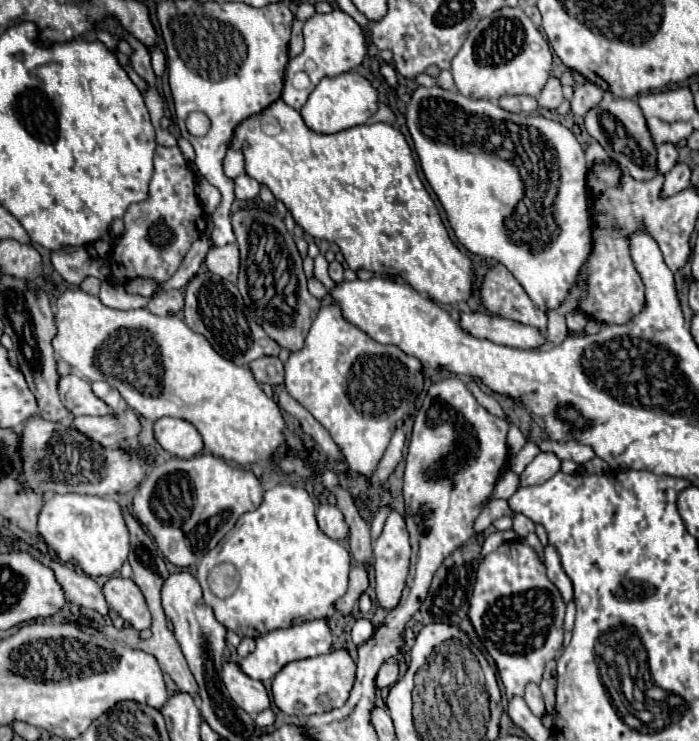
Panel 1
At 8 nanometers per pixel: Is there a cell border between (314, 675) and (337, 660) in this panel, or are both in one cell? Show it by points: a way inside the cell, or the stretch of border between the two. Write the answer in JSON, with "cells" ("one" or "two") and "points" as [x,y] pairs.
{"cells":"one","points":[[310,675],[314,663],[323,667]]}

